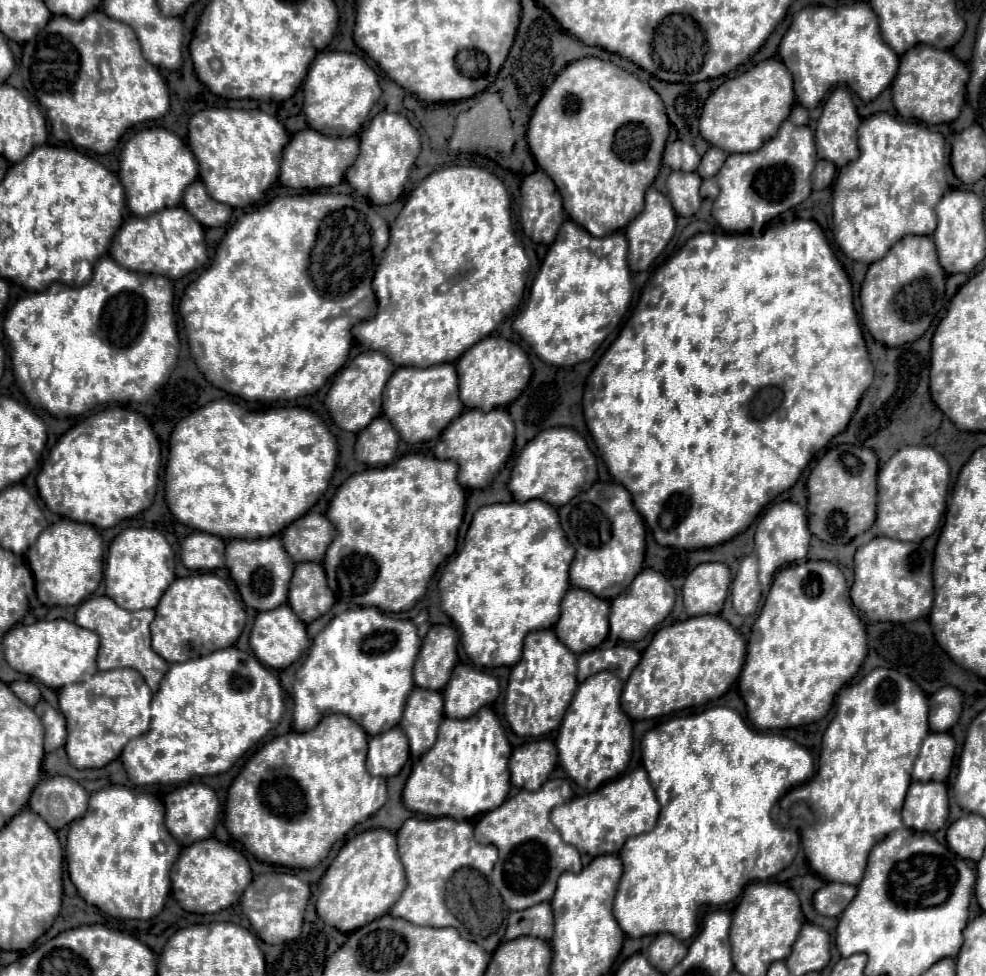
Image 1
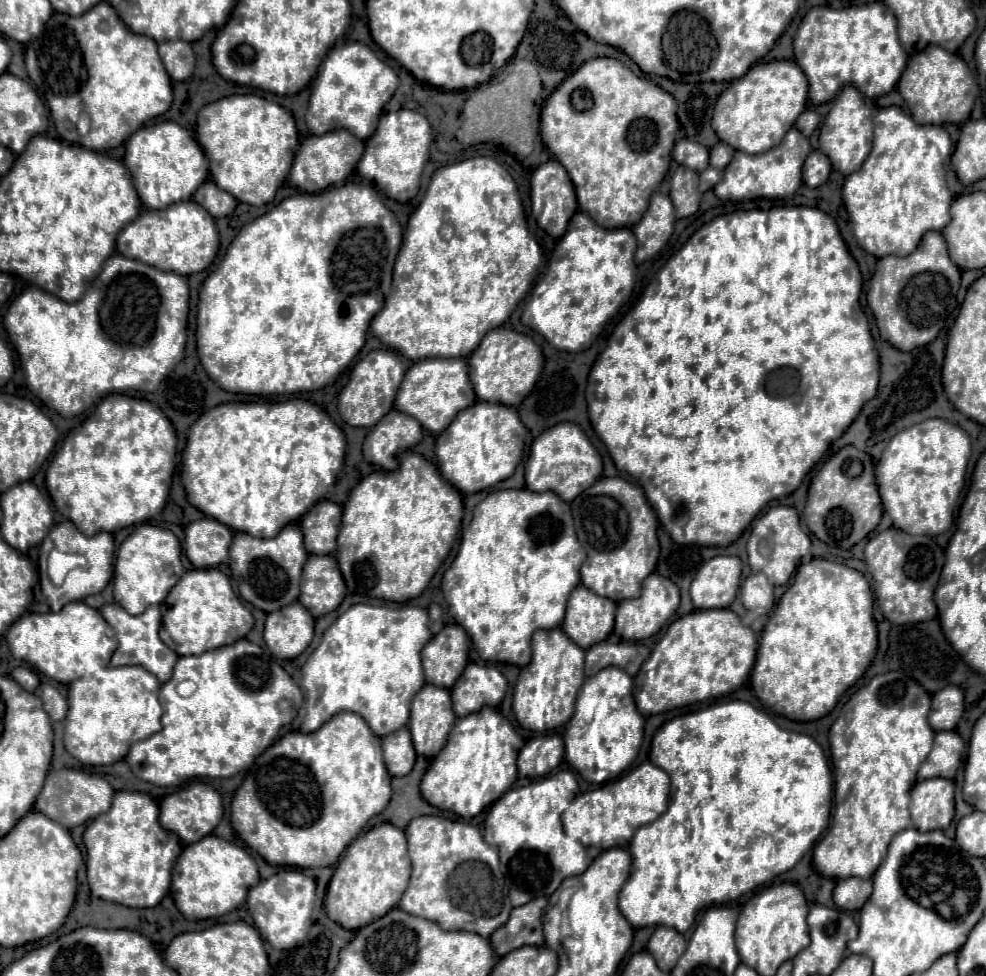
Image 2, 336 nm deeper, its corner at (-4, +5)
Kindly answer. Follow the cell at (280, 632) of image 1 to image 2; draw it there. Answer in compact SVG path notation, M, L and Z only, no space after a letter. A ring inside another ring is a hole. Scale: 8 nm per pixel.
M299 601L267 615L263 639L277 659L295 659L313 639L315 619Z

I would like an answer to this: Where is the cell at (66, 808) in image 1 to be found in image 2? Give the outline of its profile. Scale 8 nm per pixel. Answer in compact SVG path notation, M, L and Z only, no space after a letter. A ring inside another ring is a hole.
M59 769L59 771L49 771L43 791L37 797L35 809L41 811L43 815L47 815L49 819L61 823L63 827L73 829L73 827L93 821L97 815L109 811L113 795L115 795L115 789L103 777L89 775L89 773L83 773L77 769Z

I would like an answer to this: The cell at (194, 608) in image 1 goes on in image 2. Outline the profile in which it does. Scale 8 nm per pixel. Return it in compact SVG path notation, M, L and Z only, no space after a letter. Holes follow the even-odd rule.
M219 569L187 571L161 603L161 617L159 637L177 655L201 655L223 645L233 645L253 627L251 611L239 601L227 575Z

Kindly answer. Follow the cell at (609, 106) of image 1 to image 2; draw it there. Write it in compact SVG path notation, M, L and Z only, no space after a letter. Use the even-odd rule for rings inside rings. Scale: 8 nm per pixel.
M597 57L583 63L545 101L541 111L543 143L567 169L577 191L579 209L591 215L597 225L621 229L633 227L641 219L651 193L659 187L671 163L671 151L679 129L676 109L677 103L667 91L649 79L637 77L619 59L611 57Z

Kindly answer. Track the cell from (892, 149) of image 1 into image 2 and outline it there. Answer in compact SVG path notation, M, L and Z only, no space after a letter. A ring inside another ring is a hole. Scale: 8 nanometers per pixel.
M899 107L881 109L873 117L873 149L863 167L851 173L843 185L843 201L853 223L853 235L857 245L875 257L899 255L905 257L915 251L925 231L941 231L949 223L949 207L953 195L945 179L945 163L951 157L951 137L939 125L919 125L909 113Z

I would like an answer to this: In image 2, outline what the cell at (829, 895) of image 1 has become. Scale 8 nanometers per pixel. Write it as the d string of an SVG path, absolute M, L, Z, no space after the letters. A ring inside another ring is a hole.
M857 877L839 879L833 891L833 901L839 909L857 911L867 903L871 893L873 893L873 881L869 879L857 879Z

